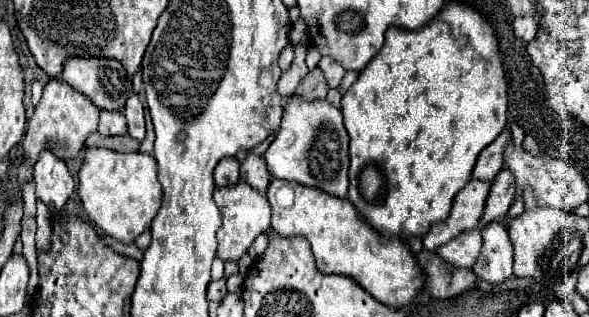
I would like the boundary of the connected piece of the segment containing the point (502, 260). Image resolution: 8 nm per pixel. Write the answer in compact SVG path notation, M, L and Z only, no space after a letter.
M490 222L480 232L484 244L472 270L484 282L504 282L512 276L512 242L508 232L502 222Z

